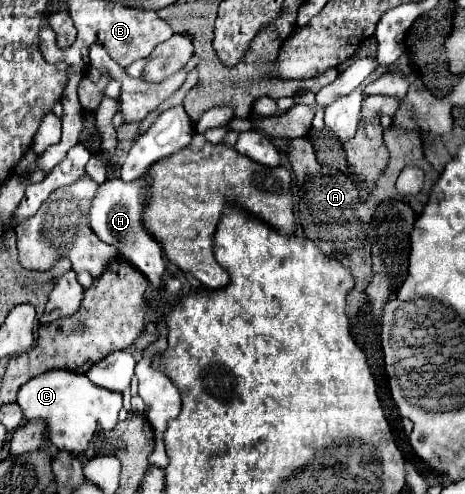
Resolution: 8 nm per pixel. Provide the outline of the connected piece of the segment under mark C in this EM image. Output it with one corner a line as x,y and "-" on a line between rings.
49,370
21,386
21,390
17,392
17,404
21,406
25,420
45,422
47,436
53,446
71,454
81,454
99,432
109,432
115,428
123,400
117,392
97,388
85,374
73,374
69,370

